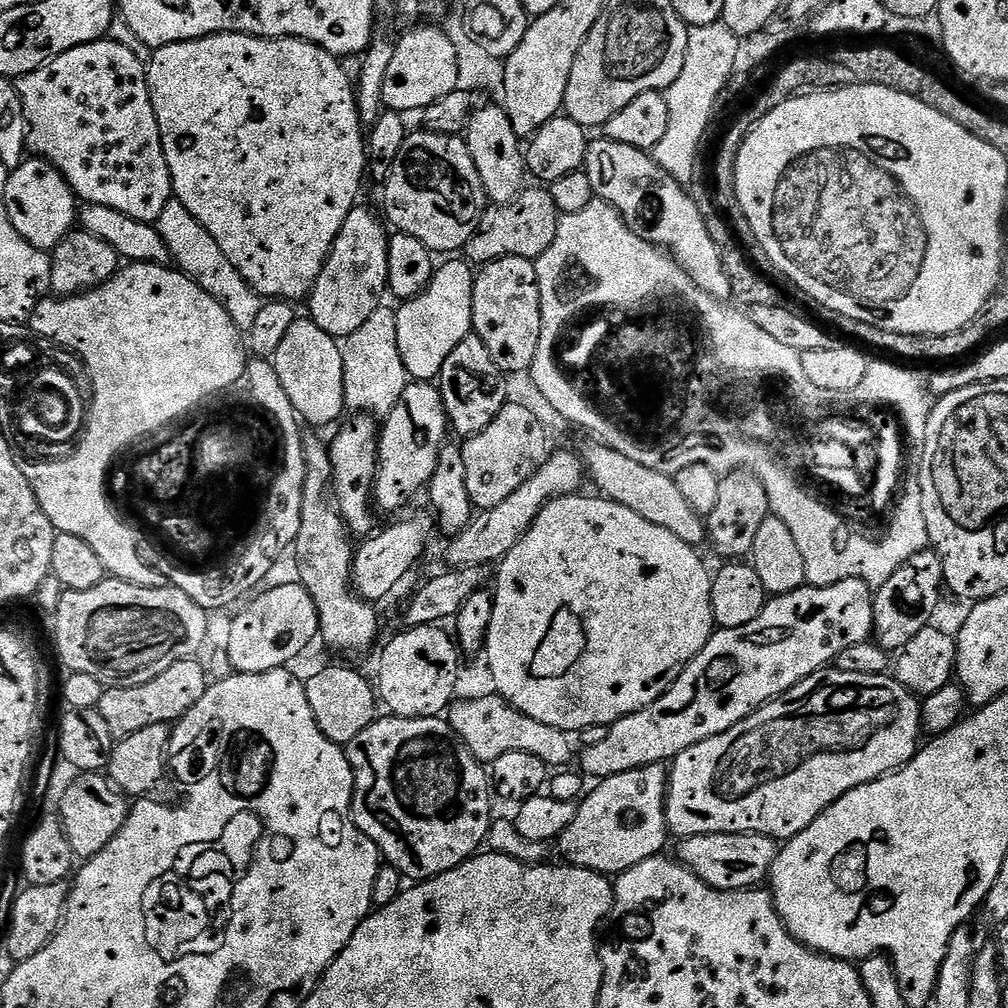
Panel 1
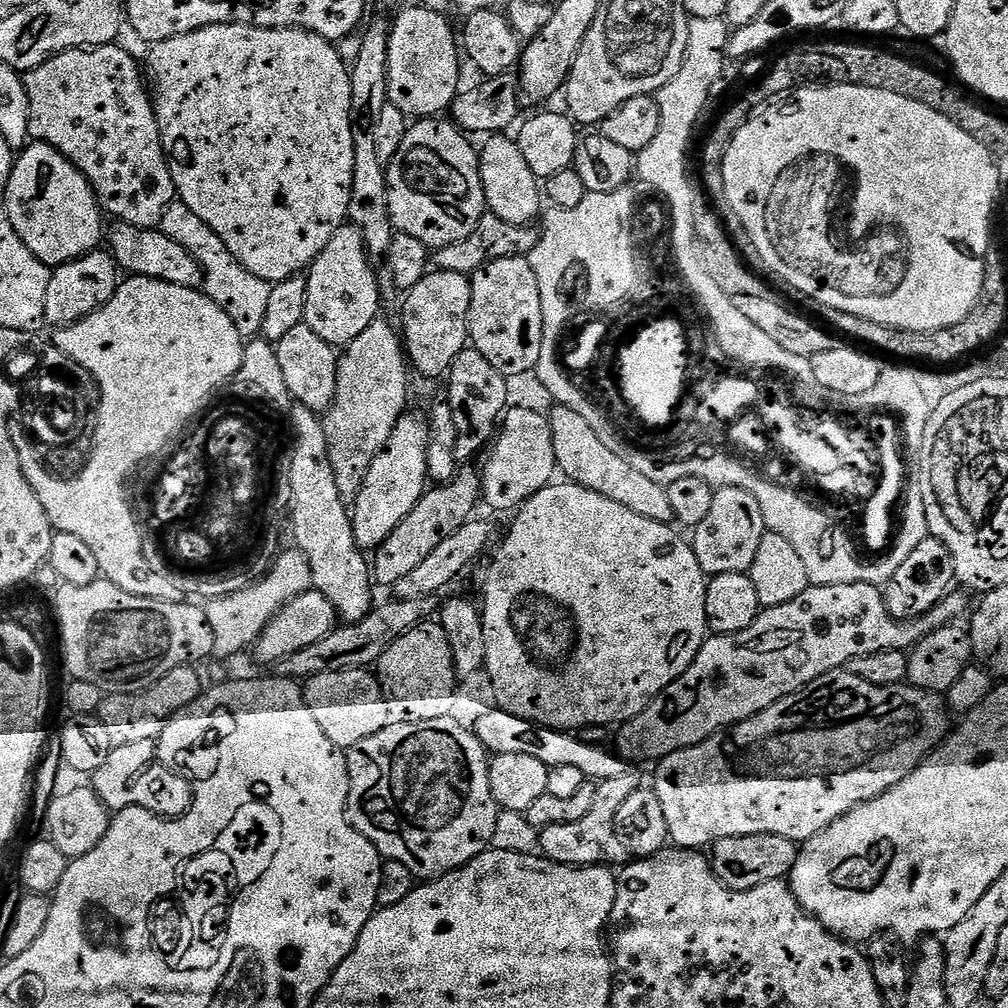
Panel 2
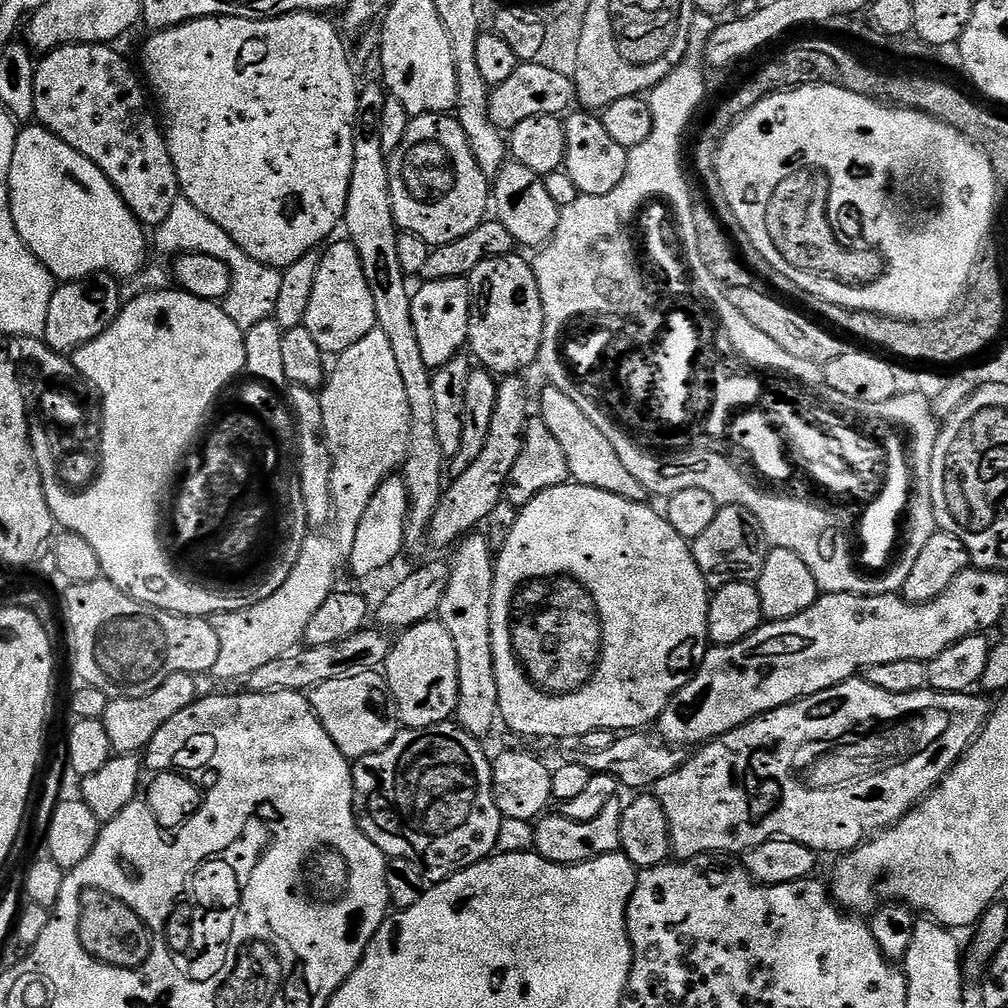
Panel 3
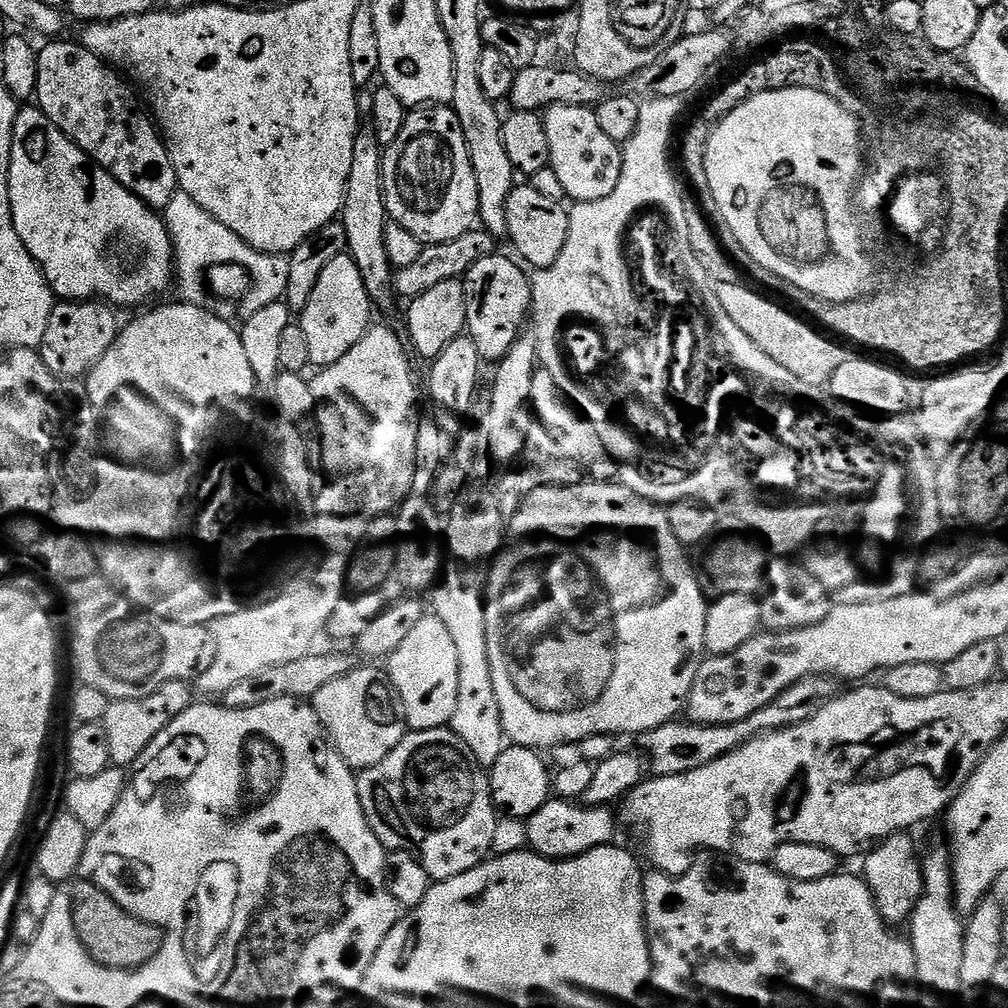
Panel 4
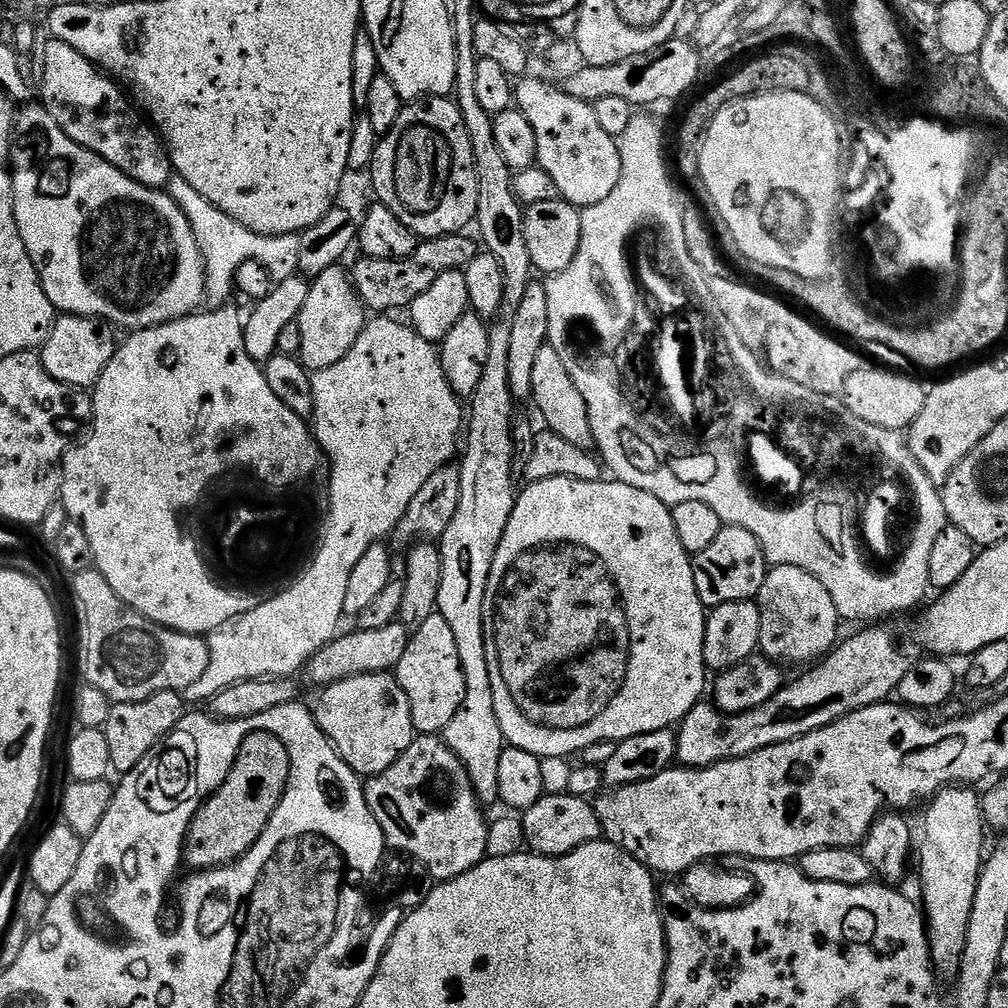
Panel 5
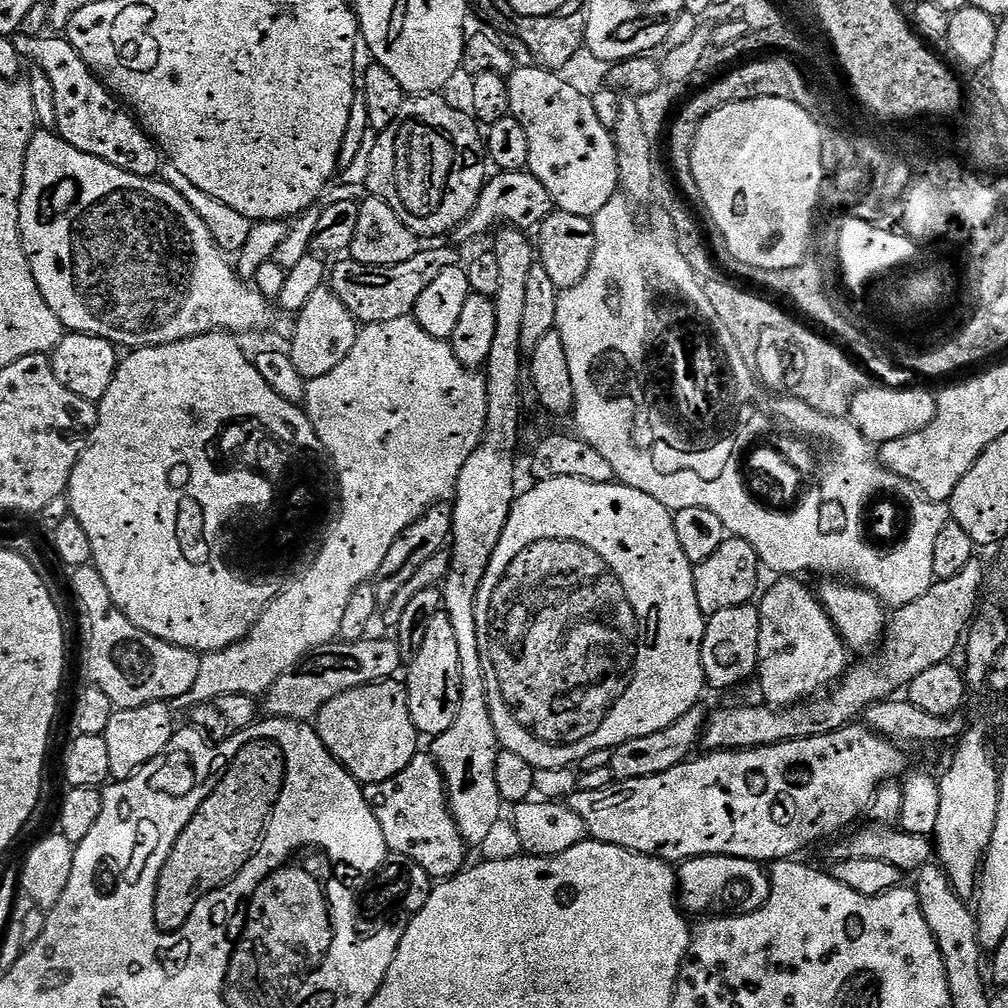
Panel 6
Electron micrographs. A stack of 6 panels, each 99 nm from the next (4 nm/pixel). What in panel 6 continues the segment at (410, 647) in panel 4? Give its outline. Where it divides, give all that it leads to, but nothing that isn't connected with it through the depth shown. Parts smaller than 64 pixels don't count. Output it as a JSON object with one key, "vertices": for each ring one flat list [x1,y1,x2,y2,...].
{"vertices":[[441,610,430,618,422,650,407,665,408,705,410,718,421,737,435,738,442,735,458,718,458,706,462,702,462,666,458,662,458,641,454,638,454,626,450,626,447,612]]}

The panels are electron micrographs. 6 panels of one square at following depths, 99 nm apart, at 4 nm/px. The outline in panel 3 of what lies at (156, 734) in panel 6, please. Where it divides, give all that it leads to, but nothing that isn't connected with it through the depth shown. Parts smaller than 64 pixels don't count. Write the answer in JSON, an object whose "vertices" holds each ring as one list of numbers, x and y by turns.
{"vertices":[[170,674,158,690,150,690,142,698,118,698,109,699,106,710,102,717,106,726,106,735,110,738,110,746,116,754,140,754,140,751,147,749,152,743,154,734,174,718,174,714,182,714,198,699,196,692,196,676,190,674]]}

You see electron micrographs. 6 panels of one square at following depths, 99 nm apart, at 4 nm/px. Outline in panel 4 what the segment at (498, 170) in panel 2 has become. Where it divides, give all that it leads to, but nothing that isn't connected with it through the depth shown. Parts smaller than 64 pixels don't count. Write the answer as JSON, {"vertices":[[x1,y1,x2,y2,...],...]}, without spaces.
{"vertices":[[520,182,513,187,506,202,507,239,512,240,516,247,515,255,529,269,549,268,558,258,558,254,562,254,562,246,566,246,566,234,570,230,569,209,563,208,564,206,559,200,538,194,538,190,534,190,531,183]]}

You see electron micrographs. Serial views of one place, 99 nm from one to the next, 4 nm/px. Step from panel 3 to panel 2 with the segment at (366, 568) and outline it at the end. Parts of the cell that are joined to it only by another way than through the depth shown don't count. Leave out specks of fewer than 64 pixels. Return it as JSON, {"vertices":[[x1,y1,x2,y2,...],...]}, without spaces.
{"vertices":[[405,410,400,415,394,434,390,434,388,439,388,445,376,453,368,471,364,473,356,505,353,503,350,508,354,538,360,548,379,548,418,506,430,484,429,448,432,437,433,428,424,412]]}

